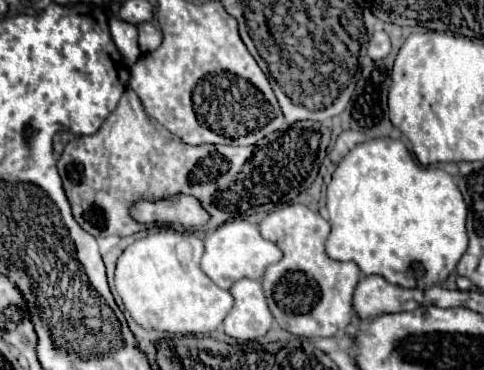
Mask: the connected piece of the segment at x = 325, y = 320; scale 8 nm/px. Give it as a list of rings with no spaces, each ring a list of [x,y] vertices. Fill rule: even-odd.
[[[295,203],[267,215],[259,229],[265,239],[273,241],[283,251],[283,259],[269,265],[261,281],[275,321],[297,337],[331,337],[343,331],[355,313],[353,291],[361,271],[357,263],[341,263],[325,253],[329,223],[317,211]]]

